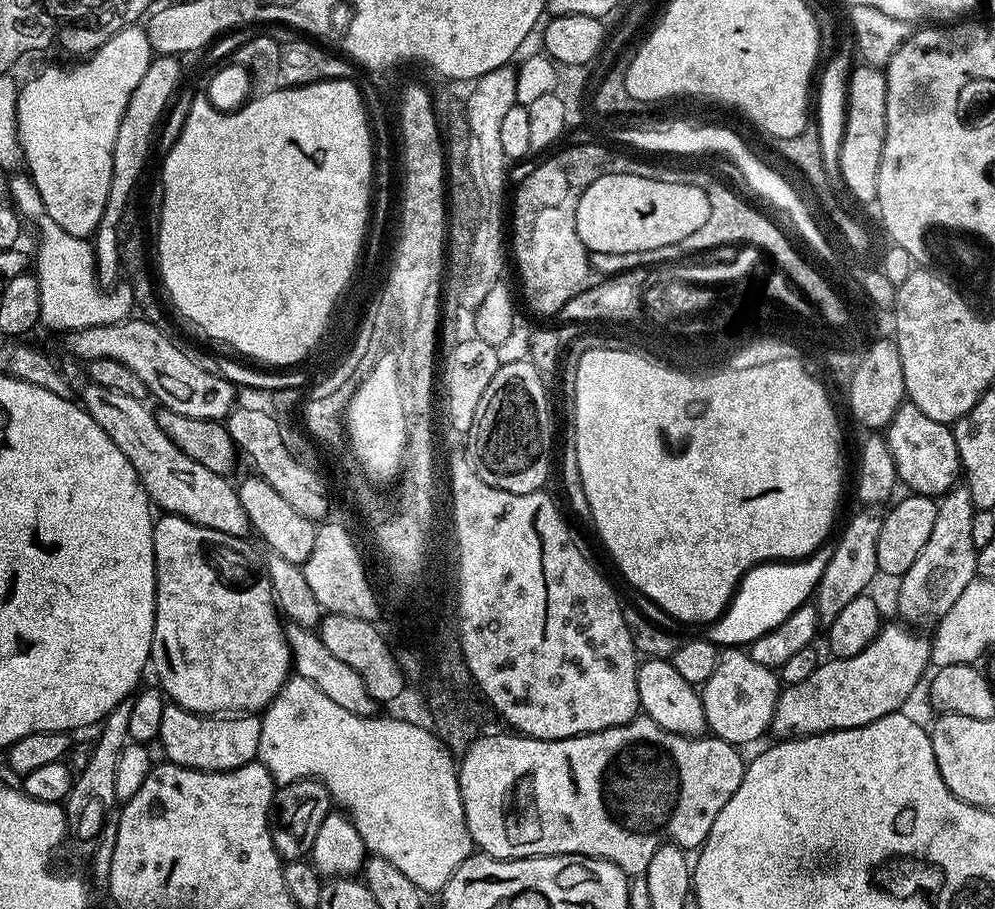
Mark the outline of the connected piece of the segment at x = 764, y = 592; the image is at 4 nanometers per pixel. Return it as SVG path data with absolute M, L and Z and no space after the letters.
M833 502L828 528L824 528L826 535L812 544L810 552L796 552L796 556L788 557L764 557L764 560L748 564L724 609L724 615L711 625L712 643L717 646L747 646L787 620L794 609L815 593L816 583L820 581L826 562L830 562L830 557L834 555L837 537L844 531L845 523L841 502Z

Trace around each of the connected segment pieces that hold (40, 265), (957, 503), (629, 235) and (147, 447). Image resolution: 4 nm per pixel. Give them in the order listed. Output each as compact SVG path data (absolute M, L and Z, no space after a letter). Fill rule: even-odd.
M12 174L8 180L8 196L13 208L20 213L25 221L32 220L36 227L36 232L40 235L40 241L36 244L36 256L34 252L34 275L38 282L38 306L40 307L40 324L43 327L57 328L60 334L86 330L96 326L110 326L111 324L121 324L123 320L129 319L133 315L134 305L132 291L127 283L121 282L111 290L100 287L96 277L96 255L92 250L92 240L66 234L50 214L46 214L46 206L38 194L38 186L34 186L31 176L27 174Z
M953 486L949 492L939 497L930 539L926 541L926 546L922 546L922 554L914 558L914 566L910 566L910 570L906 570L906 574L898 580L900 612L909 625L935 625L944 617L946 610L950 610L950 606L958 602L962 590L966 590L966 586L977 579L978 550L974 546L973 537L974 514L977 510L966 486Z
M608 170L582 194L576 225L589 253L628 254L630 251L678 246L706 222L710 213L705 189L696 182L679 184L676 178L660 182Z
M91 382L81 386L78 400L90 418L110 434L114 446L130 458L130 466L134 466L142 486L148 491L149 501L157 509L210 530L222 530L222 534L247 537L252 532L252 523L242 506L239 491L230 482L232 480L182 454L182 450L166 438L158 426L155 411L151 407L148 409L145 401L130 398L130 394L118 394L118 390L106 390L106 386Z

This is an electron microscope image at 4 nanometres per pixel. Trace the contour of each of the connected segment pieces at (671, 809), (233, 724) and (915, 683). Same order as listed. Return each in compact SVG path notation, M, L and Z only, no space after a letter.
M637 718L629 724L561 740L536 740L533 736L508 735L512 736L481 735L464 749L458 760L462 806L473 845L483 855L499 860L521 860L535 856L593 856L599 860L614 862L630 878L643 877L646 866L650 866L650 858L654 858L654 850L661 848L666 840L667 843L676 844L685 850L699 849L710 834L710 826L714 826L714 818L718 818L722 806L726 806L734 790L738 790L746 767L745 757L740 757L741 749L737 745L728 744L711 734L698 737L679 736L647 718Z
M165 703L158 744L164 747L163 759L169 764L203 772L229 772L253 763L258 757L258 740L262 738L260 716L232 714L221 718L216 714L188 712L177 704Z
M885 623L862 654L841 660L825 659L806 682L787 685L774 710L771 735L822 736L825 732L861 728L886 714L901 711L919 686L924 671L925 676L929 671L932 641L928 636L919 636L915 627L900 624Z

